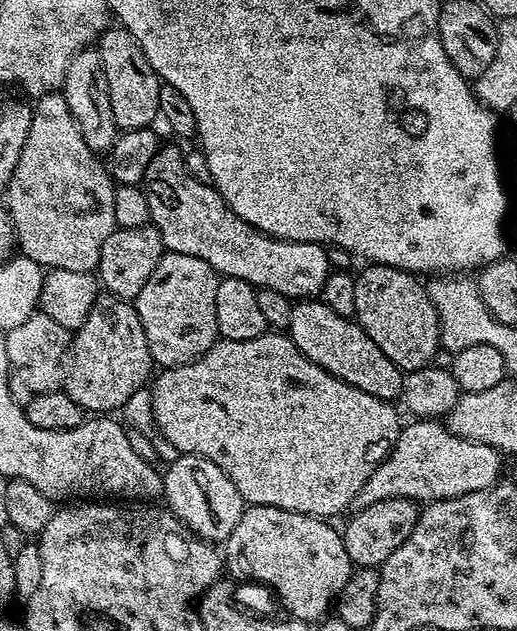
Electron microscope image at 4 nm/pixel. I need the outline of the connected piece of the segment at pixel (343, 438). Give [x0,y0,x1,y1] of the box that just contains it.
[150,333,402,520]

